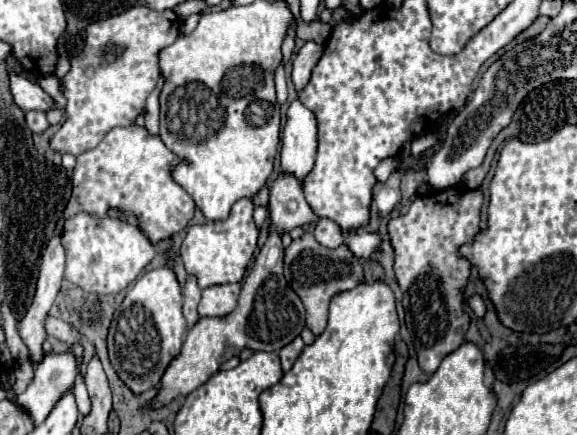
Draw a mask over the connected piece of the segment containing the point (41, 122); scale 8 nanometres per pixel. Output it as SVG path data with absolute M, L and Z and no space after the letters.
M28 111L26 123L28 123L30 131L34 131L34 133L42 133L48 127L48 119L46 119L44 111Z

